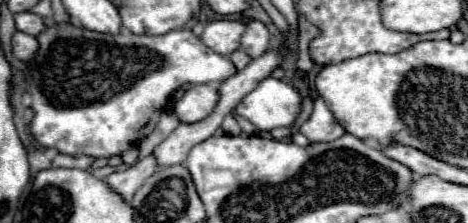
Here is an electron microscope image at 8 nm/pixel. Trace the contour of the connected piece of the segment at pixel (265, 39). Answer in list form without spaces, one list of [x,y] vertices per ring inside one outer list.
[[[251,20],[241,38],[241,50],[245,50],[251,58],[259,58],[267,50],[267,44],[269,44],[269,30],[265,28],[263,22]]]

